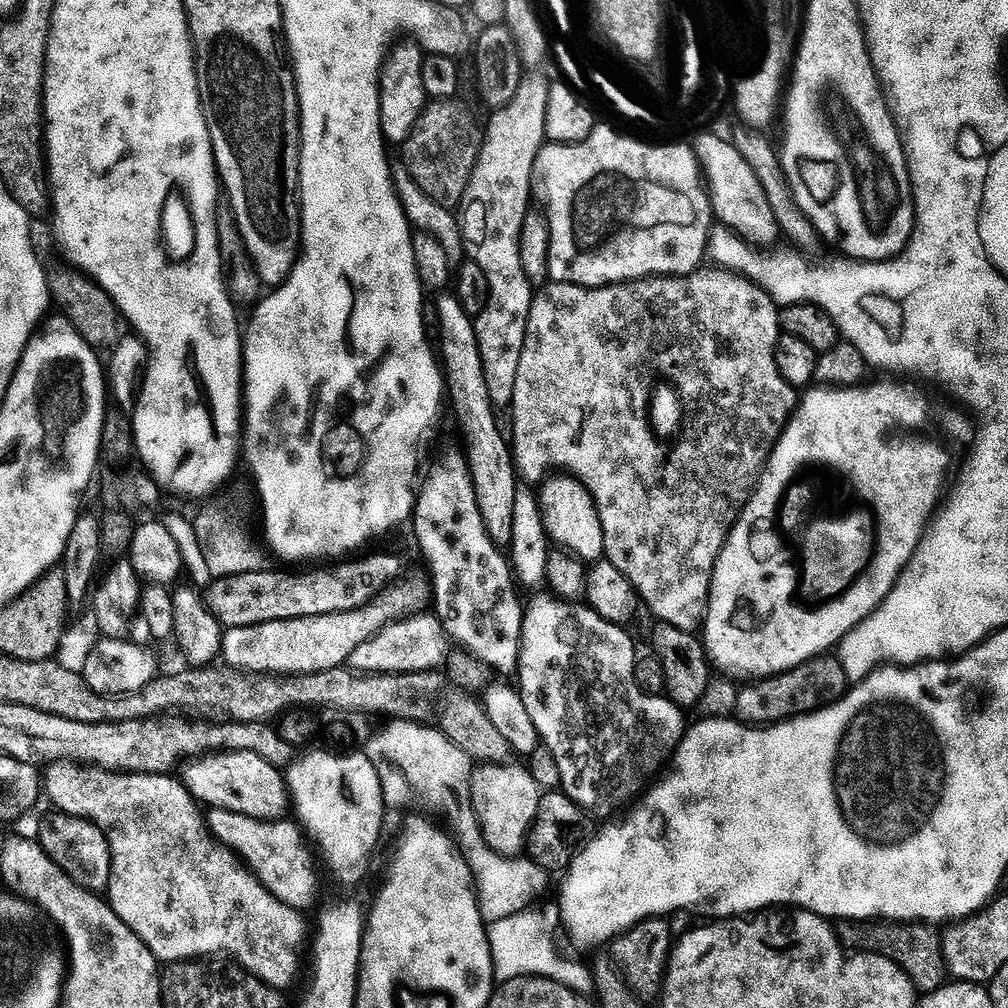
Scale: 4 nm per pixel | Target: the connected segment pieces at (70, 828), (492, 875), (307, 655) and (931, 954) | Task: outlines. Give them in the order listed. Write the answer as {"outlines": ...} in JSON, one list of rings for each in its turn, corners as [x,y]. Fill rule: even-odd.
{"outlines":[[[[49,812],[38,826],[37,841],[50,854],[51,860],[66,873],[74,883],[88,891],[107,889],[111,876],[111,852],[107,838],[96,824],[79,816],[61,812]]],[[[442,798],[437,804],[456,828],[456,842],[472,874],[480,914],[485,923],[493,924],[525,911],[531,905],[529,898],[533,894],[538,896],[545,890],[550,880],[549,873],[530,858],[504,857],[493,851],[484,838],[474,806],[466,802],[464,804],[458,798]]],[[[410,586],[410,598],[406,598],[403,594],[400,594],[396,596],[397,600],[391,600],[390,597],[386,596],[387,594],[384,594],[379,598],[372,599],[368,604],[362,605],[361,608],[346,610],[345,612],[324,613],[321,616],[294,617],[292,620],[268,621],[265,624],[247,625],[244,628],[229,628],[224,632],[224,647],[222,649],[223,663],[230,668],[246,672],[255,672],[257,674],[293,674],[296,676],[298,674],[308,674],[310,672],[325,672],[326,670],[334,670],[335,668],[345,665],[348,660],[348,655],[354,650],[358,650],[358,646],[362,646],[362,642],[366,642],[370,638],[377,636],[378,633],[387,626],[387,624],[391,624],[406,616],[408,614],[408,606],[416,604],[416,602],[412,602],[412,592],[414,592],[414,588]]],[[[844,922],[839,925],[838,935],[852,950],[879,952],[890,958],[912,980],[917,993],[936,992],[944,987],[950,973],[944,960],[944,941],[935,927],[924,922]]]]}

